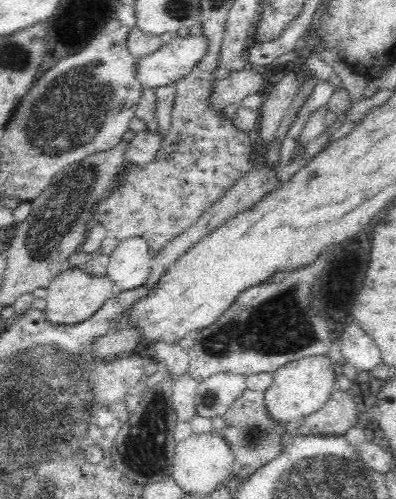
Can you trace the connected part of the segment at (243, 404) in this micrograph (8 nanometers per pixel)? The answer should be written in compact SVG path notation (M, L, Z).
M245 389L221 417L213 417L211 421L210 429L223 437L233 452L235 461L232 463L230 478L239 477L243 482L247 477L251 477L251 473L261 469L267 461L279 457L279 453L285 449L287 440L283 435L287 423L271 419L265 406L264 392Z

